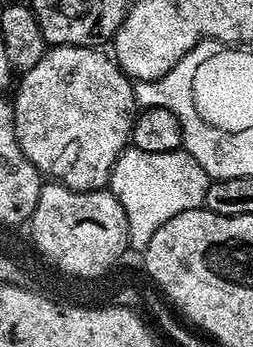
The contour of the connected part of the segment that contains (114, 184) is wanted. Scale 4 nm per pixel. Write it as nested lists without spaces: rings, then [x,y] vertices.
[[[135,146],[125,148],[116,160],[115,166],[112,167],[110,188],[120,199],[120,204],[128,214],[128,238],[131,247],[140,248],[140,250],[147,249],[150,238],[154,238],[154,234],[163,224],[170,222],[170,218],[186,210],[201,207],[208,193],[209,183],[210,177],[206,174],[206,170],[202,170],[200,163],[186,150],[151,152]]]

